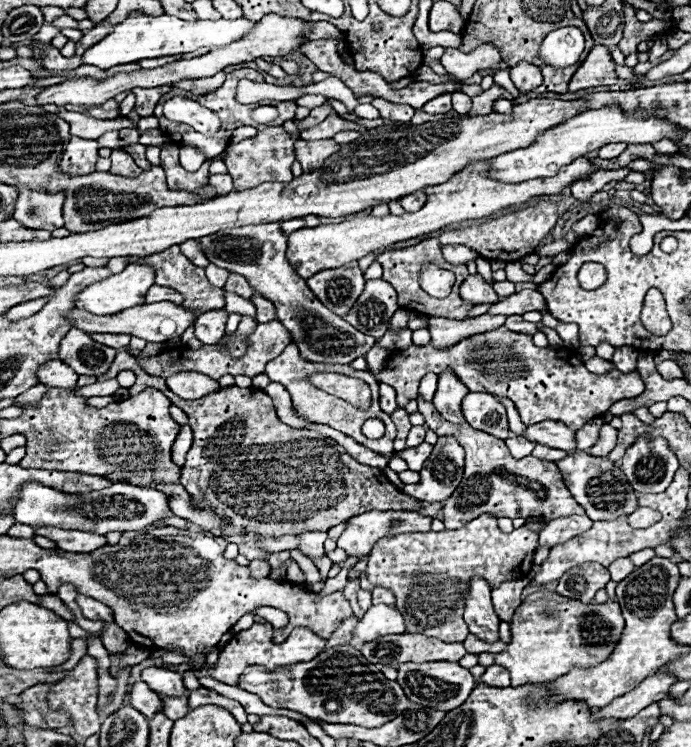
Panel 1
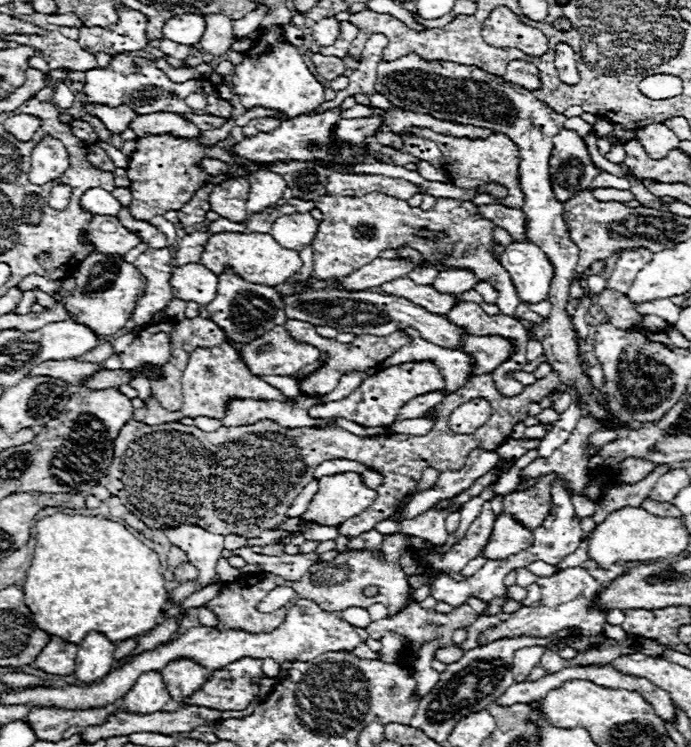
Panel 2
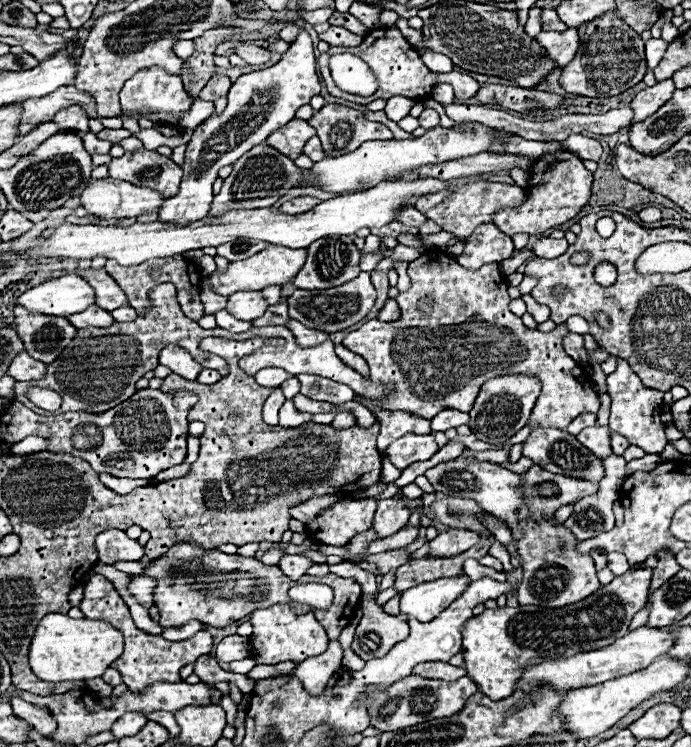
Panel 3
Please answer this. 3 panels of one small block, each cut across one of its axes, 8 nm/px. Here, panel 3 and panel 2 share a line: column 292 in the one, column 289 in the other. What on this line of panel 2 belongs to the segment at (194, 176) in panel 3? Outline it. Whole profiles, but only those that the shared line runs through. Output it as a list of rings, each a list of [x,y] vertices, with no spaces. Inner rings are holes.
[[[280,26],[260,28],[256,46],[244,54],[244,60],[234,66],[232,90],[240,96],[244,108],[264,106],[272,110],[282,110],[286,118],[296,118],[310,114],[318,104],[324,102],[324,86],[308,70],[298,48],[292,46],[282,34]]]

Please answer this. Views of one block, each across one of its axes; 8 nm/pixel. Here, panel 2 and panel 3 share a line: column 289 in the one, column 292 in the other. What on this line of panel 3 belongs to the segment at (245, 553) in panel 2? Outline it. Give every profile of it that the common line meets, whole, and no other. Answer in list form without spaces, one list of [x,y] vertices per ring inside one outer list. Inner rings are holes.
[[[286,554],[286,556],[282,556],[278,566],[282,568],[282,572],[286,576],[290,576],[292,580],[298,580],[310,566],[314,566],[314,562],[302,554]]]

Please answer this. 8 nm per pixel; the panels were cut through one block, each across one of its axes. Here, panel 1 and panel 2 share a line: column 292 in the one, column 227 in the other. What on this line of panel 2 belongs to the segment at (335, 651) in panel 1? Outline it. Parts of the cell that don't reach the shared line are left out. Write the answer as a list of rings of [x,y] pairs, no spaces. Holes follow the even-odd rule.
[[[242,658],[236,660],[220,670],[214,670],[212,676],[202,684],[198,692],[188,696],[182,706],[204,706],[204,708],[218,708],[218,710],[244,710],[256,696],[260,688],[260,680],[264,678],[262,660],[258,658]]]

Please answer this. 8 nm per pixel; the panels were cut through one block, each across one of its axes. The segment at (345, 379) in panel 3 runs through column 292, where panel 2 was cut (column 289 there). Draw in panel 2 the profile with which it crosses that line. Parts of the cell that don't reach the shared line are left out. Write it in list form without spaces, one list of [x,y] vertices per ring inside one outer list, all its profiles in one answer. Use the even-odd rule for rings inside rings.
[[[274,328],[268,334],[256,338],[250,344],[238,346],[246,366],[256,376],[292,376],[302,366],[308,366],[320,358],[320,350],[308,344],[296,344],[284,328]],[[268,344],[270,350],[258,352],[260,346]]]

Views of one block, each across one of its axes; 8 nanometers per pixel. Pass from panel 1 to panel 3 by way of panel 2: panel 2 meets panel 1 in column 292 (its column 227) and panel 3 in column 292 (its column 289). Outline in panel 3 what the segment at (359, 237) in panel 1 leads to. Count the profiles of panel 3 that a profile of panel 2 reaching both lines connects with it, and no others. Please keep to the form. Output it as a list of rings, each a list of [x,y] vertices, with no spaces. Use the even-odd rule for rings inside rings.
[[[268,244],[262,252],[250,256],[246,260],[230,262],[230,266],[224,274],[214,272],[210,276],[210,282],[216,292],[222,292],[222,296],[230,296],[230,294],[242,292],[242,290],[262,290],[266,286],[284,286],[294,280],[294,276],[302,270],[304,262],[306,262],[306,248],[294,250],[294,248],[286,248],[286,246]]]

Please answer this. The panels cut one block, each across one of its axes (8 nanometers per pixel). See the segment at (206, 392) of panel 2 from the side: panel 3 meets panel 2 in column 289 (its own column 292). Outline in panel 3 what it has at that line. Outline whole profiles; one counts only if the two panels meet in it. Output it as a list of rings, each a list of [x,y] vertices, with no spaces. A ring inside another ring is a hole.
[[[300,392],[292,398],[292,402],[294,402],[294,406],[296,406],[298,410],[302,410],[302,412],[310,412],[310,414],[332,412],[332,410],[334,410],[334,406],[332,406],[330,402],[318,402],[318,400],[312,400],[312,398],[306,398],[306,396],[300,394]]]

